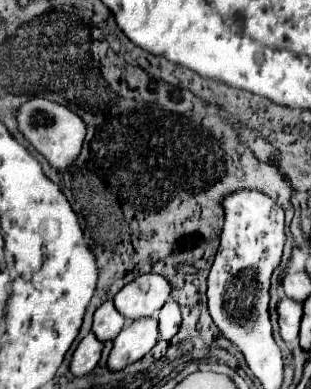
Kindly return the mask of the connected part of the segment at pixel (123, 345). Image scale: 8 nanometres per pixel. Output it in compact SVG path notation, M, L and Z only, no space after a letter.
M139 318L127 324L121 334L113 342L113 350L109 354L109 368L121 370L127 364L143 358L159 338L159 328L155 318Z

